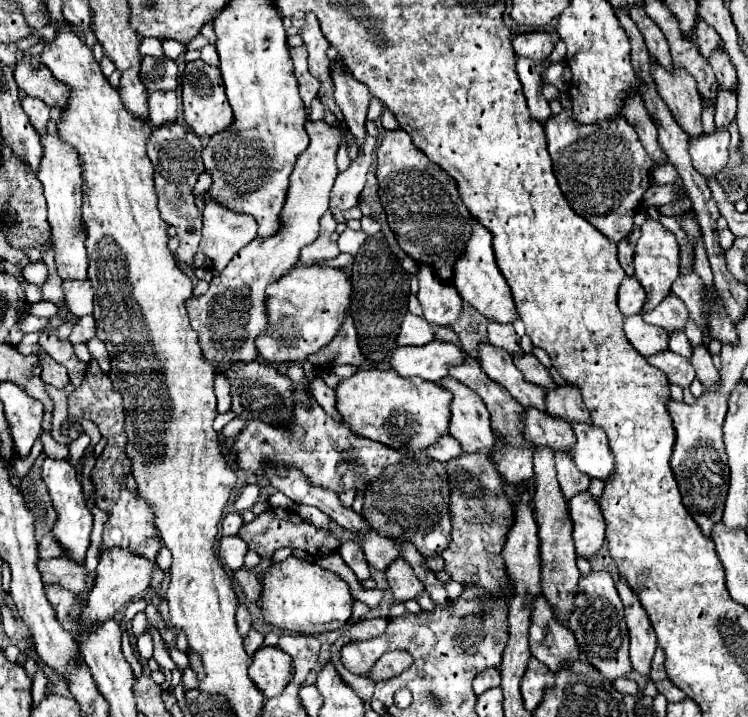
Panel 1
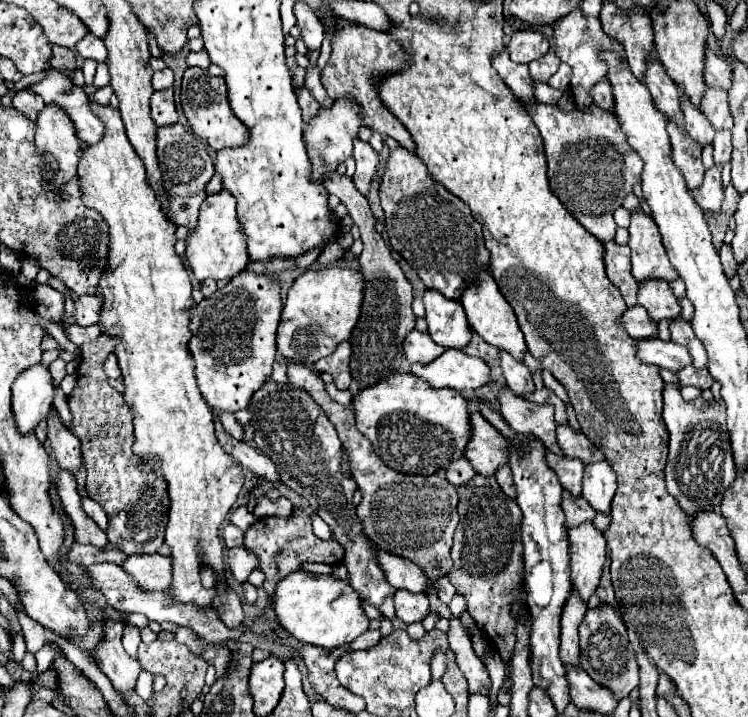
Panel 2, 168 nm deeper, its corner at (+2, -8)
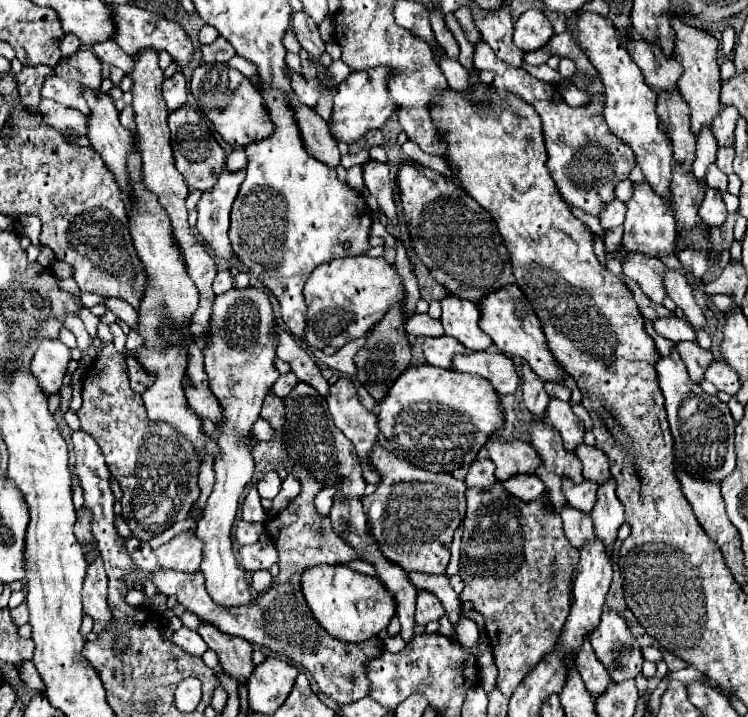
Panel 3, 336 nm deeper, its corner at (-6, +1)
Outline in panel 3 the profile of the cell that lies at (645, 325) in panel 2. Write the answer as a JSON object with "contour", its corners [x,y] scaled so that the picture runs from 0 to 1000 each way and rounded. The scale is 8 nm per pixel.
{"contour":[[[890,442],[890,445],[877,445],[872,448],[872,456],[877,459],[880,467],[906,478],[906,476],[928,476],[930,464],[920,456],[920,450],[909,442]]]}

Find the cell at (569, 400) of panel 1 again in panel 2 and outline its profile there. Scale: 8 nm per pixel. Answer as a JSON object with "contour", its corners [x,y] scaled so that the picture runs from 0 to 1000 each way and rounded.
{"contour":[[[746,594],[743,603],[746,603],[746,619],[749,619],[754,636],[778,642],[781,647],[807,642],[807,633],[799,630],[799,625],[794,625],[794,619],[789,619],[789,614],[783,611],[781,603],[767,603],[762,594]]]}

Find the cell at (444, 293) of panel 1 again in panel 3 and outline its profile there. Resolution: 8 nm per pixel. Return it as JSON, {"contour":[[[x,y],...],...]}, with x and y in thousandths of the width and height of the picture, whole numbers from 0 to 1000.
{"contour":[[[596,411],[591,420],[591,453],[594,464],[612,473],[628,490],[650,490],[658,478],[655,470],[639,456],[642,431],[636,423],[615,417],[610,411]]]}

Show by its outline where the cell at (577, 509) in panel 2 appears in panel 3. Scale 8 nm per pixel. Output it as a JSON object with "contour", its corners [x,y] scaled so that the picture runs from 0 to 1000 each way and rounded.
{"contour":[[[757,704],[749,713],[749,721],[754,727],[754,746],[762,752],[762,760],[775,766],[783,752],[789,755],[794,749],[794,732],[789,729],[789,718],[775,718],[773,710]]]}

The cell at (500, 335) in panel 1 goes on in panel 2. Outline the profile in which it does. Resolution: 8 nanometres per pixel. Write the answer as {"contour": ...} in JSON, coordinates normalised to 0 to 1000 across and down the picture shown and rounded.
{"contour":[[[668,491],[668,505],[671,505],[671,519],[674,519],[676,530],[679,530],[679,541],[690,552],[703,552],[706,547],[714,544],[711,522],[698,505],[687,502],[679,491]]]}

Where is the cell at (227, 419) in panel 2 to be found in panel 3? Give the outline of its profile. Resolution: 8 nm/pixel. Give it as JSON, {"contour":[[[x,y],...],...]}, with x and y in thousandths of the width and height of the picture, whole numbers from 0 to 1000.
{"contour":[[[345,584],[345,587],[340,590],[337,609],[348,612],[348,615],[358,615],[358,612],[364,612],[364,607],[366,607],[366,598],[364,598],[353,584]]]}

